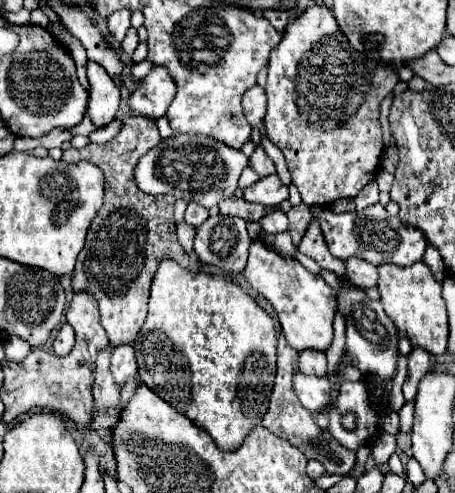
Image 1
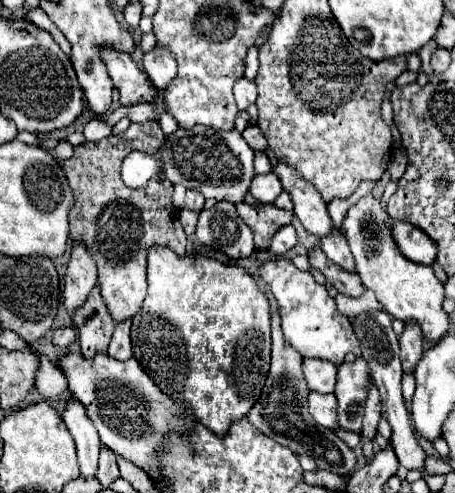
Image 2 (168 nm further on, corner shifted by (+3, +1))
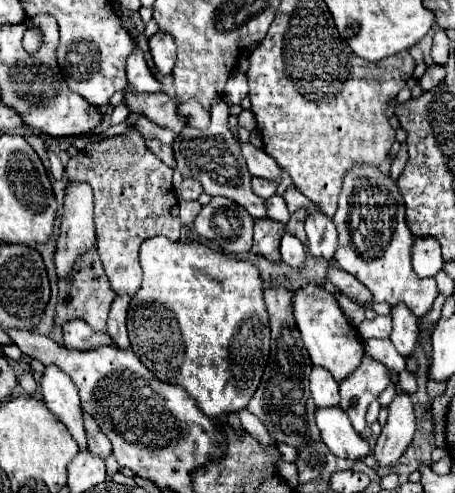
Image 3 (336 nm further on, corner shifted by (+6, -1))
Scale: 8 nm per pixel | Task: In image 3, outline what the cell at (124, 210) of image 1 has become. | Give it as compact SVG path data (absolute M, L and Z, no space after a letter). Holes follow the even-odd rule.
M128 130L124 134L110 136L102 142L94 142L88 148L80 150L74 158L68 160L66 176L70 182L88 182L94 190L94 222L96 222L98 254L114 286L114 292L116 294L136 294L142 282L142 268L138 262L140 244L146 238L158 236L158 234L166 234L174 242L180 238L178 198L172 188L172 170L144 146L144 138L136 130Z

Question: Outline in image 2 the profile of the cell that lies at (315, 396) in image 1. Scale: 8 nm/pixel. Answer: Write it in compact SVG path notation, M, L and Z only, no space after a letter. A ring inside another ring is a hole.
M309 392L309 412L315 418L317 424L335 430L337 428L337 400L335 394L319 394L319 392Z

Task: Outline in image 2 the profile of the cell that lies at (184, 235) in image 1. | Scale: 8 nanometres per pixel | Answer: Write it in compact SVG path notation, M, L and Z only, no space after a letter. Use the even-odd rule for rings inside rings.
M181 210L179 220L181 220L181 226L183 226L183 230L185 230L185 234L187 234L187 236L191 236L191 234L195 232L195 226L197 226L197 216L199 216L199 214L195 214L195 212Z

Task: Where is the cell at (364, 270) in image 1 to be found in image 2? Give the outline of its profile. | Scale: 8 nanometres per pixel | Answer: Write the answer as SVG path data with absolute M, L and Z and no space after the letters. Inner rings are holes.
M335 232L333 236L321 240L321 248L323 248L323 252L327 254L327 258L333 260L337 266L345 268L347 272L355 272L353 254L351 254L351 250L349 250L349 246L347 246L347 240L345 240L339 232Z

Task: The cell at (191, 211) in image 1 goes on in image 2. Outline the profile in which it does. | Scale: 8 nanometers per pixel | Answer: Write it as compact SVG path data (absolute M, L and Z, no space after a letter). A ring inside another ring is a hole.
M193 190L187 192L187 196L185 196L185 208L187 210L201 212L203 210L203 204L205 204L205 198L201 196L201 192L193 192Z

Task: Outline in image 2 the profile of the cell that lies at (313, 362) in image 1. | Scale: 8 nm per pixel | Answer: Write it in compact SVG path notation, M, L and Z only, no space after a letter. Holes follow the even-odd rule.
M305 358L303 360L303 374L305 374L309 390L321 392L321 394L333 392L335 372L337 372L337 366L331 362L317 360L317 358Z

